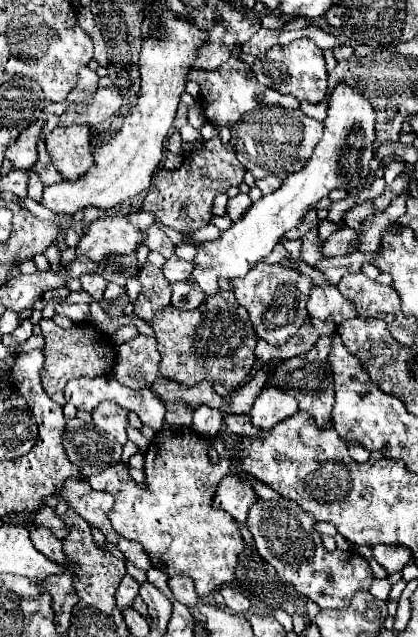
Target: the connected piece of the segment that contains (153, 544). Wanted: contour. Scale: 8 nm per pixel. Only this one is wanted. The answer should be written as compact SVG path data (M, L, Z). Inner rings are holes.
M166 425L166 429L154 435L146 449L146 489L129 480L127 465L121 461L92 475L88 483L92 489L114 495L116 503L110 511L110 523L122 537L142 543L152 565L168 577L176 573L192 577L198 597L206 599L216 589L236 579L238 555L244 549L244 539L234 517L212 507L214 489L218 481L230 473L230 465L232 453L226 449L222 437L204 437L192 429ZM210 447L220 455L218 465L210 465L208 461Z

